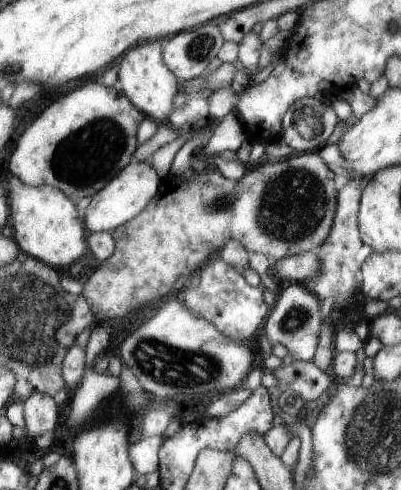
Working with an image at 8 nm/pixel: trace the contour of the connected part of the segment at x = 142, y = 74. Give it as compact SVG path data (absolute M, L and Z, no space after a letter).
M160 40L132 48L120 62L117 80L120 91L142 114L157 123L166 123L167 116L175 109L172 99L179 91L180 80L164 62Z

